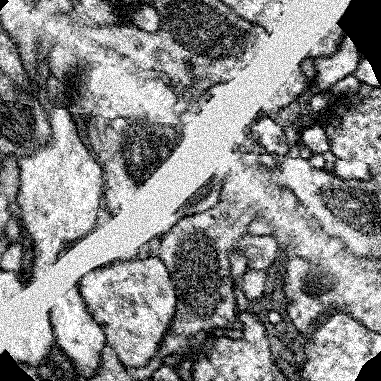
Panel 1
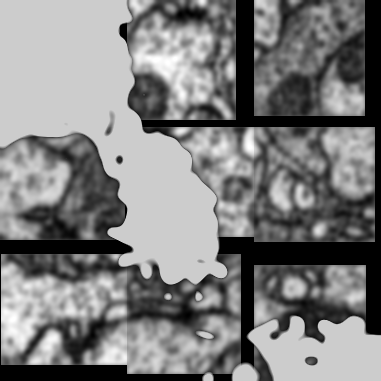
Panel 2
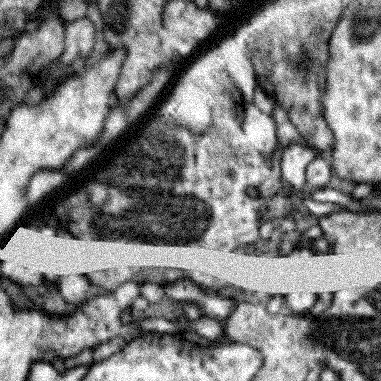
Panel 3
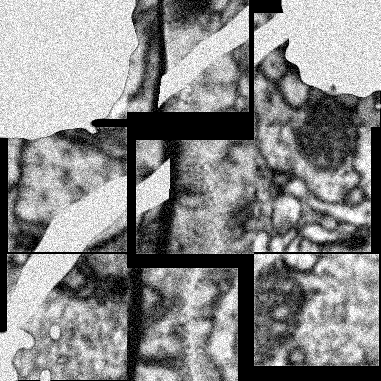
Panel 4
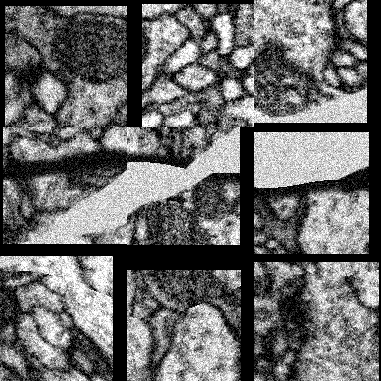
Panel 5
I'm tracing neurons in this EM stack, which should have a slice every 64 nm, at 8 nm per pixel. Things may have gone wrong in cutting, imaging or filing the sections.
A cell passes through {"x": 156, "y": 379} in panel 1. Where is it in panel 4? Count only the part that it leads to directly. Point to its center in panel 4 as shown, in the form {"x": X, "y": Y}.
{"x": 73, "y": 278}

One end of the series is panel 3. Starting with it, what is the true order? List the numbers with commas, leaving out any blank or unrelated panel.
3, 2, 5, 4, 1

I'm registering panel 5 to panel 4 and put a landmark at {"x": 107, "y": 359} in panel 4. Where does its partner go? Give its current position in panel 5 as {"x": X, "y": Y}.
{"x": 359, "y": 323}

